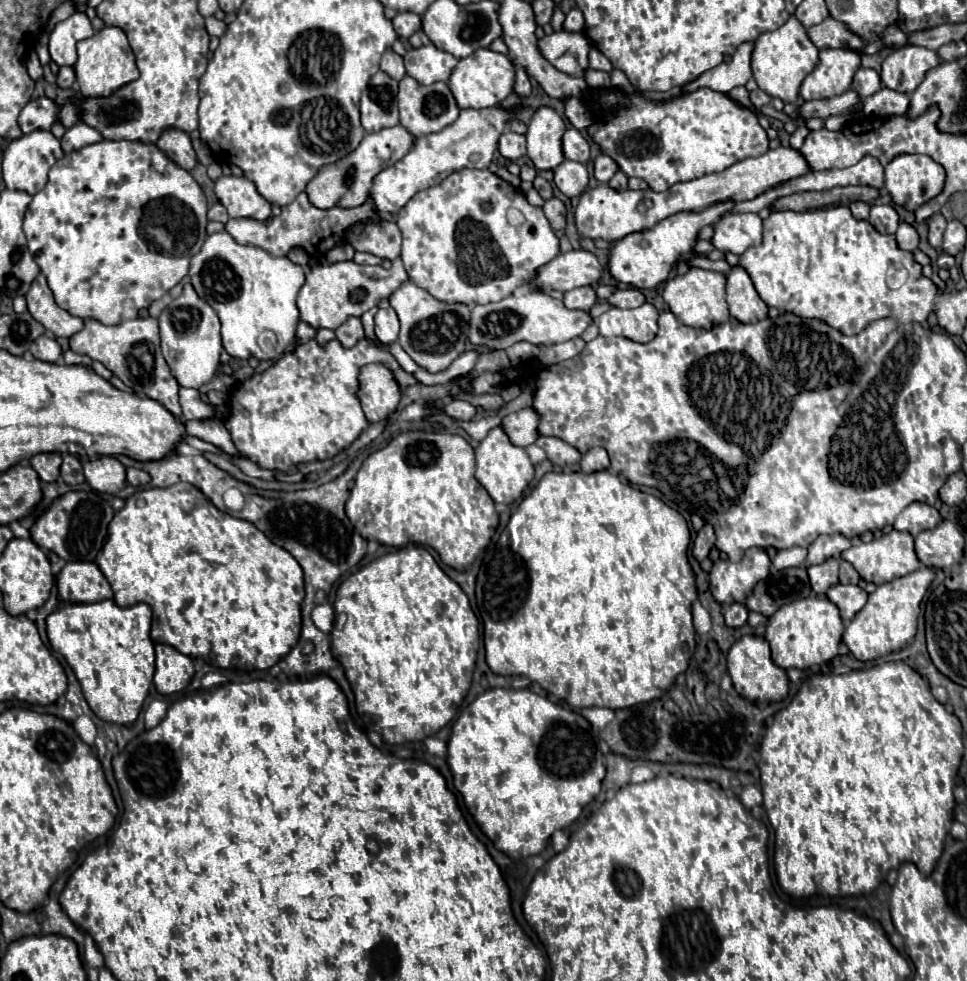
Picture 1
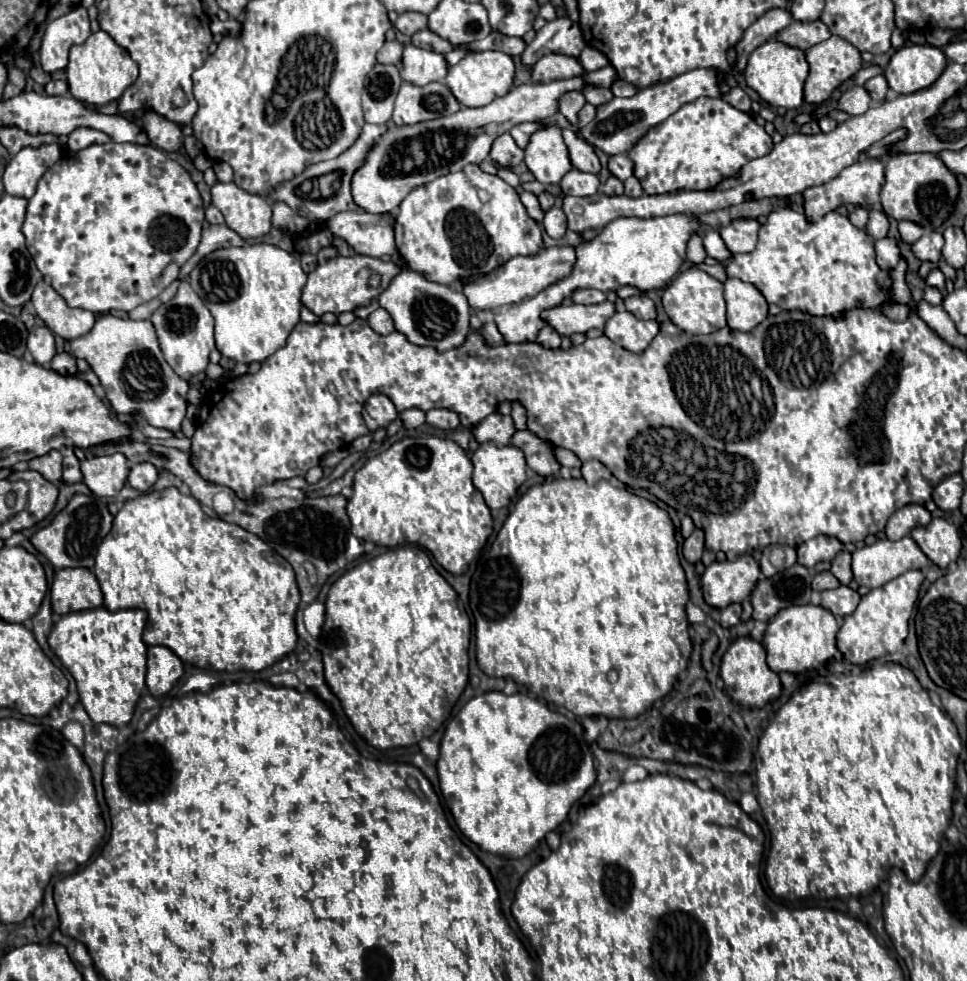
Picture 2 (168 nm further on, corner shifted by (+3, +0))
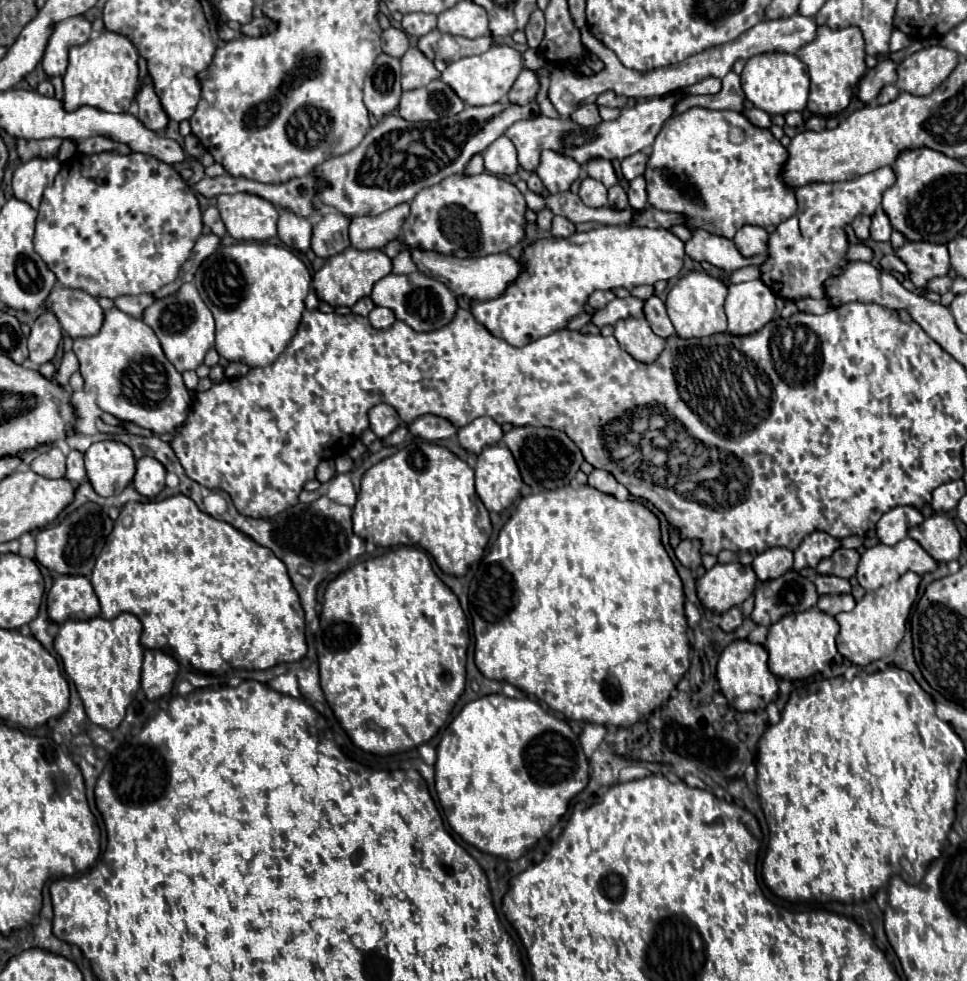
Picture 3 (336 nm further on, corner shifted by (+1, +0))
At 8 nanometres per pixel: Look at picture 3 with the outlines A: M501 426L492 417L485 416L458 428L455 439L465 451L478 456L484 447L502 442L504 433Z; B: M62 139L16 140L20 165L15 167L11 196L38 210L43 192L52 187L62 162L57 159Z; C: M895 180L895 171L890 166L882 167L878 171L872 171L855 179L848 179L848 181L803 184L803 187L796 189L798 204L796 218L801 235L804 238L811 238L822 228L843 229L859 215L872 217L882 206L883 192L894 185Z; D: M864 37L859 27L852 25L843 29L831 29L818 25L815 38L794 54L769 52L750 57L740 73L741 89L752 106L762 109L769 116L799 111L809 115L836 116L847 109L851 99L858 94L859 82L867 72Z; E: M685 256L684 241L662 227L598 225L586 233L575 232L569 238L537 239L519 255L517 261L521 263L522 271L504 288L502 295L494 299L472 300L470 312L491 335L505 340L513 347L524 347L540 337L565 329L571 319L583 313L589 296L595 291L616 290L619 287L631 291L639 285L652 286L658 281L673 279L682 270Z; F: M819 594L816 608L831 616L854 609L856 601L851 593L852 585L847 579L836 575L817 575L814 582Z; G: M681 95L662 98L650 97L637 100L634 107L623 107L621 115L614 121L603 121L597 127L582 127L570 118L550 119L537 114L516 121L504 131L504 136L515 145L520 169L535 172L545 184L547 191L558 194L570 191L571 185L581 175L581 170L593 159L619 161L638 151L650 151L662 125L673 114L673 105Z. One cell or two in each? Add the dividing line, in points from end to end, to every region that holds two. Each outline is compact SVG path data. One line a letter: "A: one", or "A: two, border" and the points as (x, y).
A: one
B: two, border (55, 157), (33, 158), (21, 163)
C: one
D: two, border (793, 54), (807, 68), (809, 87), (805, 105), (806, 110)
E: one
F: two, border (849, 594), (825, 593), (819, 595)
G: two, border (582, 167), (565, 154), (558, 154), (551, 149), (545, 149), (541, 153), (534, 171)

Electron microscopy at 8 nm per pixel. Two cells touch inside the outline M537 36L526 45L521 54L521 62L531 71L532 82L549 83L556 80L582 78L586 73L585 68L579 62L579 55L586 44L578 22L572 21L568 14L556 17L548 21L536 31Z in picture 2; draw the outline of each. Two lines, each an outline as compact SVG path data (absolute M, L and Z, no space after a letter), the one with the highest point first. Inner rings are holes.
M568 14L548 21L536 31L537 36L526 45L521 54L523 65L532 68L538 59L548 53L560 53L579 58L586 44L578 22L572 21Z
M548 53L530 68L532 82L549 83L556 80L582 78L586 73L579 58L560 53Z

